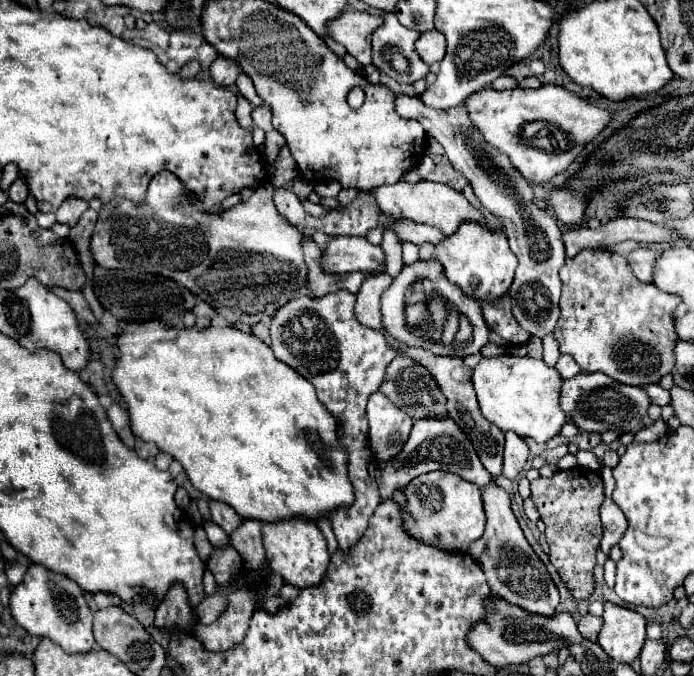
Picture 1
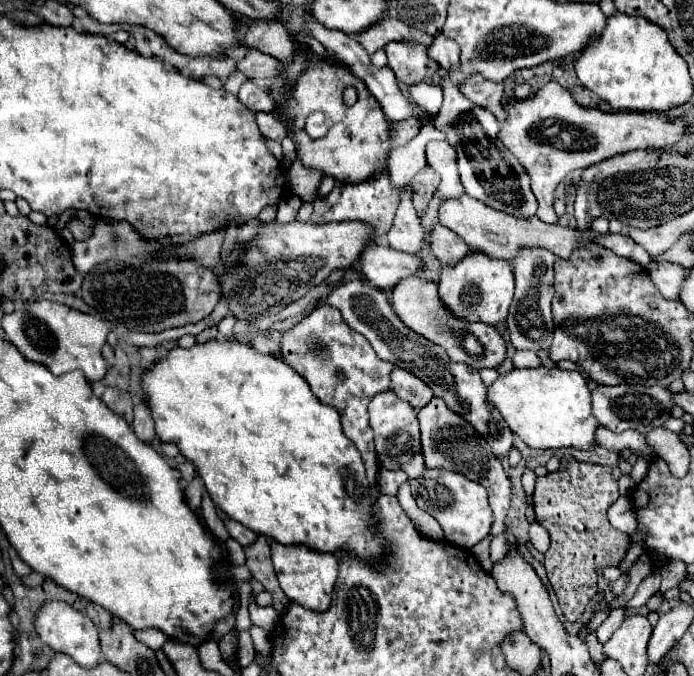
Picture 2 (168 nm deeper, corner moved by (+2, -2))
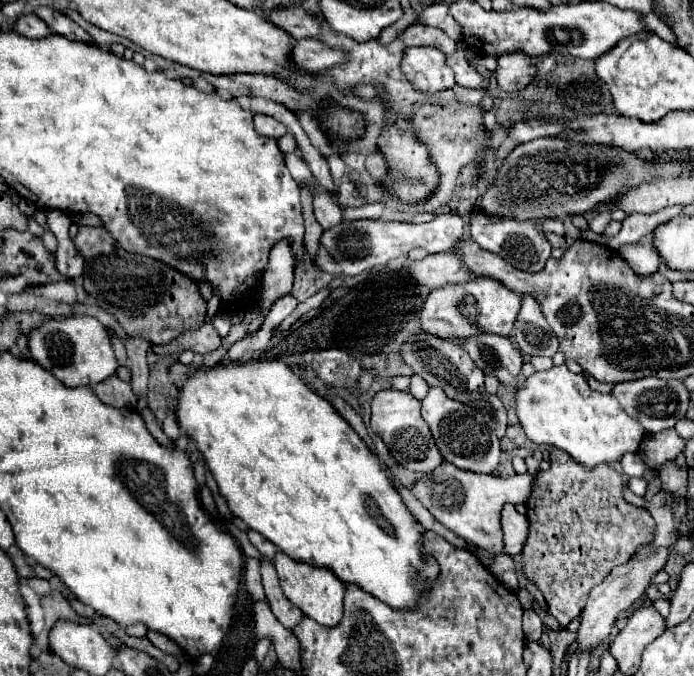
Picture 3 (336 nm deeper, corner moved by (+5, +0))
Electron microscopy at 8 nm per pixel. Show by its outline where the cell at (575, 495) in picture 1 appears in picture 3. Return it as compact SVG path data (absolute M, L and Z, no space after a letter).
M552 449L550 457L552 457L550 469L540 471L534 477L532 495L526 503L530 535L522 549L522 569L526 577L534 581L534 585L542 591L550 615L554 615L562 627L568 627L568 623L584 609L590 591L598 583L602 583L602 579L614 567L628 563L638 545L652 541L654 519L646 509L634 507L624 501L622 497L624 477L610 465L598 465L594 469L588 469L578 461L570 459L570 455L560 449Z

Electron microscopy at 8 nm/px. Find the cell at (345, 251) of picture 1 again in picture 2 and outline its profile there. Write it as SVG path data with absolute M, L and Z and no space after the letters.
M371 245L365 249L359 261L363 277L381 289L393 289L401 279L417 275L423 265L425 263L419 255L409 255L381 245Z

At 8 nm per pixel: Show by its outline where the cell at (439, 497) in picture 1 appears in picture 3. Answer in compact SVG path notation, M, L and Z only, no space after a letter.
M444 461L430 475L416 479L410 491L444 527L454 531L466 543L500 553L502 551L502 529L500 529L502 505L526 503L532 491L532 477L524 473L524 475L514 475L510 479L500 479L492 475L462 471Z

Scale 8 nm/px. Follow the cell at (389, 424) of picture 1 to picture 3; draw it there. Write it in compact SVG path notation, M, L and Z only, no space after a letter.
M384 389L378 391L372 399L372 419L370 427L376 435L382 437L386 443L392 459L408 469L408 471L418 471L418 473L430 473L434 467L442 463L442 457L436 451L436 445L432 441L430 429L426 421L420 417L420 401L414 399L410 393L402 393L396 389Z

